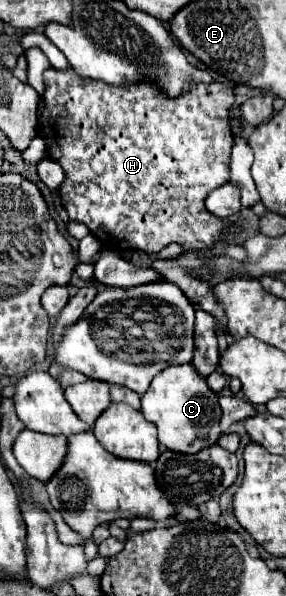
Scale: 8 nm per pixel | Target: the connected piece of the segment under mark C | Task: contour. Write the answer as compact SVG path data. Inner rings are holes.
M177 364L159 372L151 382L151 388L141 396L141 412L157 426L161 446L173 452L199 452L201 448L215 444L221 434L221 406L217 394L207 388L205 378L193 368L193 364Z

